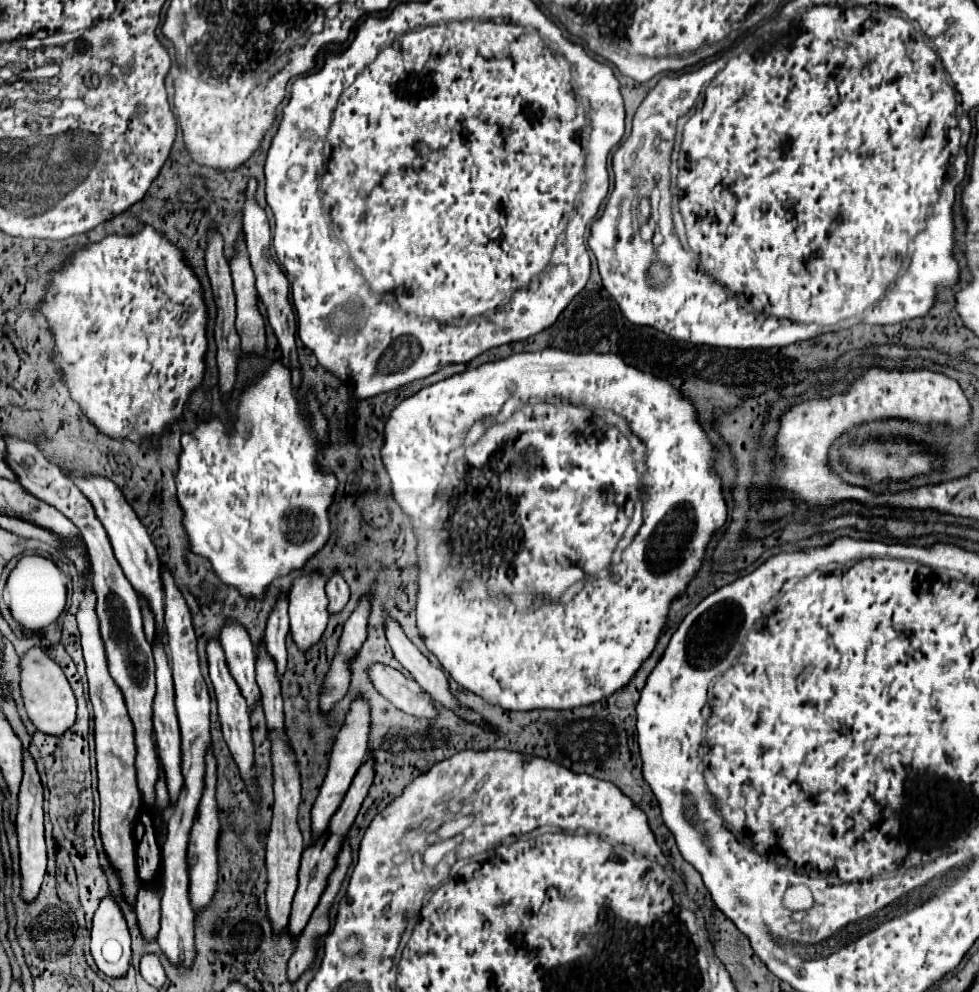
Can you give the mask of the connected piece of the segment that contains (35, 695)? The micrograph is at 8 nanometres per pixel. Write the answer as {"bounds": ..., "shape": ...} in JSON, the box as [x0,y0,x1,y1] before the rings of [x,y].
{"bounds":[20,648,76,736],"shape":[[[32,648],[22,658],[20,686],[22,686],[22,696],[24,696],[28,718],[40,732],[50,734],[50,736],[62,736],[66,730],[72,728],[76,720],[76,696],[62,668],[54,660],[50,660],[40,648]]]}

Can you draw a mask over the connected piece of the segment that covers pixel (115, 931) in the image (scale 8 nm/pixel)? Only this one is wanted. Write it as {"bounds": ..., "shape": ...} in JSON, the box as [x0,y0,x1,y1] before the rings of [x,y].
{"bounds":[92,892,130,976],"shape":[[[108,892],[96,914],[92,926],[92,956],[106,976],[122,976],[130,966],[130,934],[120,904]]]}

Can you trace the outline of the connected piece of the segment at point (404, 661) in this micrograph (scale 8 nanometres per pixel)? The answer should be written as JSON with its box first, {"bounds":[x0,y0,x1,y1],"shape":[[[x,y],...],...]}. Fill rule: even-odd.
{"bounds":[384,616,458,710],"shape":[[[384,616],[384,630],[388,644],[394,652],[394,658],[412,674],[412,678],[420,684],[420,688],[424,688],[424,692],[428,692],[442,706],[456,710],[458,704],[448,690],[448,680],[444,672],[440,668],[434,668],[430,660],[408,640],[398,620],[394,620],[392,616]]]}

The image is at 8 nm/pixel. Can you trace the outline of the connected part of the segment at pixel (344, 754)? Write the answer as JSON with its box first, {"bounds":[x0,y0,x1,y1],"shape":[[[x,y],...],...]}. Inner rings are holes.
{"bounds":[312,700,370,840],"shape":[[[356,700],[348,712],[348,718],[346,718],[346,724],[344,728],[340,730],[338,738],[336,738],[336,744],[334,744],[334,750],[332,750],[332,758],[330,758],[330,768],[328,768],[328,774],[326,774],[326,780],[322,784],[322,790],[320,790],[320,796],[312,808],[312,832],[314,832],[314,840],[328,830],[328,822],[330,822],[330,816],[338,810],[342,798],[344,798],[344,792],[350,788],[352,784],[352,778],[354,774],[358,772],[358,768],[362,766],[362,760],[366,756],[366,742],[368,742],[368,726],[370,726],[370,708],[364,700]]]}

